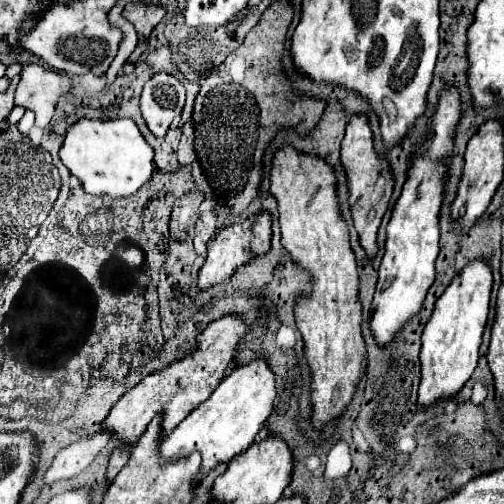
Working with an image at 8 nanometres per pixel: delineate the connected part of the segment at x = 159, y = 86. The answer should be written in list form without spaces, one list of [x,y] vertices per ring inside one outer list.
[[[169,73],[153,75],[141,93],[141,113],[155,137],[169,131],[171,121],[181,113],[185,103],[183,83]]]

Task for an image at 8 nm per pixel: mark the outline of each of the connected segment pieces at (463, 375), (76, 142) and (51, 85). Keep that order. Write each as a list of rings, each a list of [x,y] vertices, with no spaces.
[[[487,259],[469,261],[449,283],[443,295],[437,299],[433,315],[423,331],[421,345],[421,385],[419,385],[419,403],[431,405],[441,397],[455,395],[463,383],[471,377],[479,359],[481,335],[489,315],[493,273]]]
[[[79,119],[67,127],[67,135],[59,149],[59,157],[65,167],[75,175],[85,193],[91,195],[111,195],[127,197],[145,185],[155,167],[153,167],[153,149],[143,139],[133,119]]]
[[[25,65],[21,69],[21,81],[15,91],[15,105],[35,111],[37,127],[47,127],[53,111],[55,101],[63,95],[63,91],[71,89],[71,81],[45,69],[43,65]]]

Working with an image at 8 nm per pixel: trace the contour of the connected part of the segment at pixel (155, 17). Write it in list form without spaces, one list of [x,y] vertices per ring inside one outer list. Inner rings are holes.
[[[131,1],[127,3],[127,7],[123,9],[123,15],[135,25],[137,29],[137,37],[139,37],[139,45],[133,51],[129,61],[137,61],[139,55],[145,51],[147,47],[147,39],[151,35],[151,31],[155,29],[155,25],[165,17],[167,9],[161,5],[149,5],[149,3],[141,3],[141,1]]]

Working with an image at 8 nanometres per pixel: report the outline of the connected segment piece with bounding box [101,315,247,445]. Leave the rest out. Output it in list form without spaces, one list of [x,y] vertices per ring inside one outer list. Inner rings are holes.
[[[225,315],[217,321],[211,321],[197,337],[197,349],[167,365],[165,369],[143,377],[133,389],[129,389],[111,409],[109,417],[103,421],[103,429],[109,429],[113,435],[119,435],[119,445],[137,443],[141,433],[147,429],[157,411],[163,413],[163,435],[169,435],[199,403],[209,399],[225,377],[227,367],[233,361],[235,347],[247,333],[247,323],[241,315]]]

